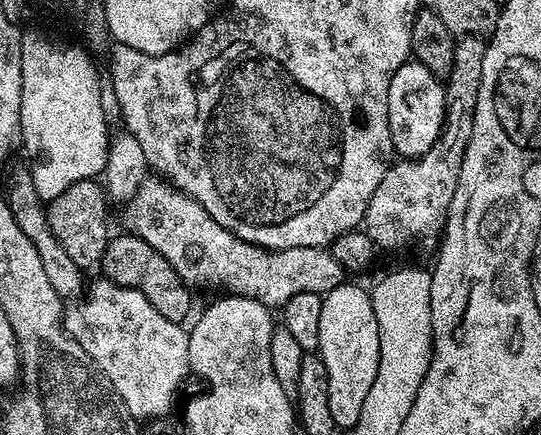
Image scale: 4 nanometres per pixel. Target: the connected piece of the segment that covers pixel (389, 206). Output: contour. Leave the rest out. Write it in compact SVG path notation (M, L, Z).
M460 37L456 41L453 68L445 79L447 115L443 118L443 131L437 136L433 148L419 158L392 161L367 205L365 231L376 247L391 250L394 246L407 246L422 238L436 243L442 235L453 192L457 192L461 160L465 148L469 148L469 136L473 136L477 92L481 92L481 64L485 64L488 48L482 37Z

